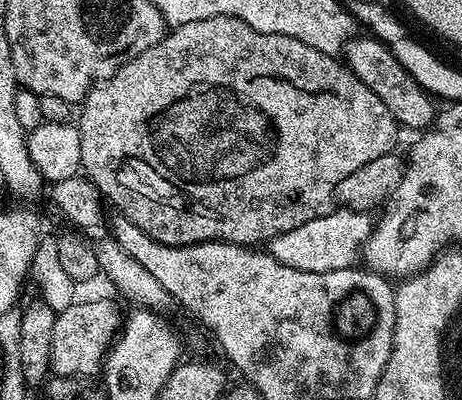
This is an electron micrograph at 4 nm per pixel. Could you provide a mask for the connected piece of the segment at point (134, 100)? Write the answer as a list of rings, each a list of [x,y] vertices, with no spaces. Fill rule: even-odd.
[[[211,17],[210,19],[198,19],[191,21],[185,25],[177,25],[171,31],[165,32],[161,41],[154,43],[154,47],[150,47],[146,51],[142,51],[142,55],[138,55],[133,61],[128,61],[122,67],[118,67],[118,71],[114,71],[114,75],[110,75],[110,79],[102,79],[99,83],[92,86],[92,90],[84,97],[82,104],[78,109],[78,125],[86,125],[86,121],[116,121],[116,119],[150,119],[146,123],[148,127],[148,147],[144,147],[146,151],[126,151],[132,157],[132,163],[144,160],[149,167],[154,167],[154,171],[160,172],[162,176],[172,184],[173,190],[185,193],[188,197],[193,197],[195,204],[201,210],[207,210],[215,216],[221,218],[231,218],[232,221],[238,223],[238,230],[241,233],[242,239],[239,244],[249,247],[259,246],[261,243],[267,243],[275,239],[278,235],[282,235],[286,231],[294,231],[294,227],[302,227],[302,223],[310,223],[310,219],[318,219],[322,215],[332,212],[337,204],[336,188],[342,179],[346,179],[348,175],[354,175],[354,171],[358,171],[358,167],[362,167],[366,163],[370,163],[374,159],[378,159],[382,155],[393,152],[392,144],[396,141],[396,129],[398,130],[398,122],[396,116],[391,113],[386,107],[386,103],[382,103],[382,99],[378,99],[378,95],[374,95],[374,91],[370,91],[366,87],[366,83],[362,83],[362,79],[358,79],[353,73],[348,70],[347,65],[343,60],[337,59],[331,53],[323,53],[314,47],[310,47],[306,43],[302,43],[298,39],[294,39],[290,35],[274,35],[273,33],[263,33],[262,31],[254,31],[254,27],[250,27],[242,19],[237,17]]]

